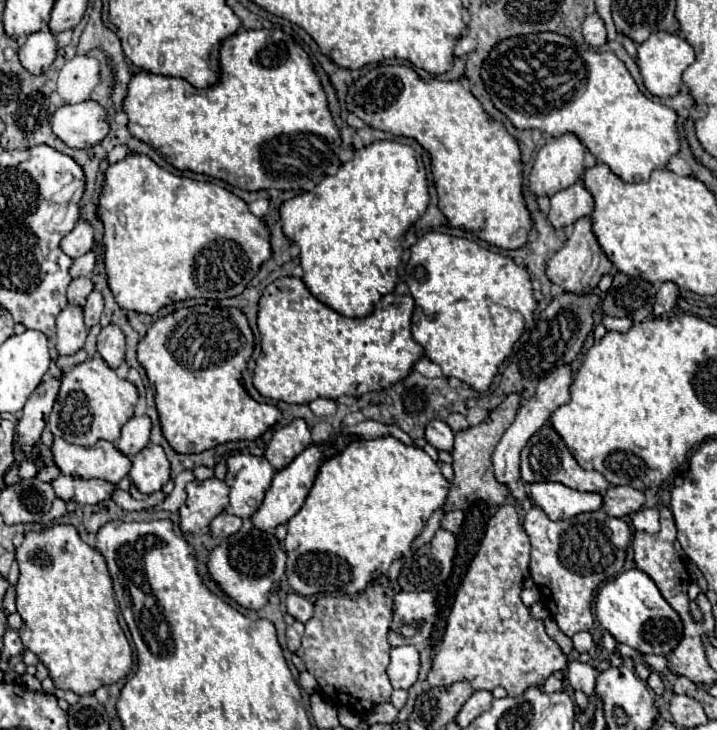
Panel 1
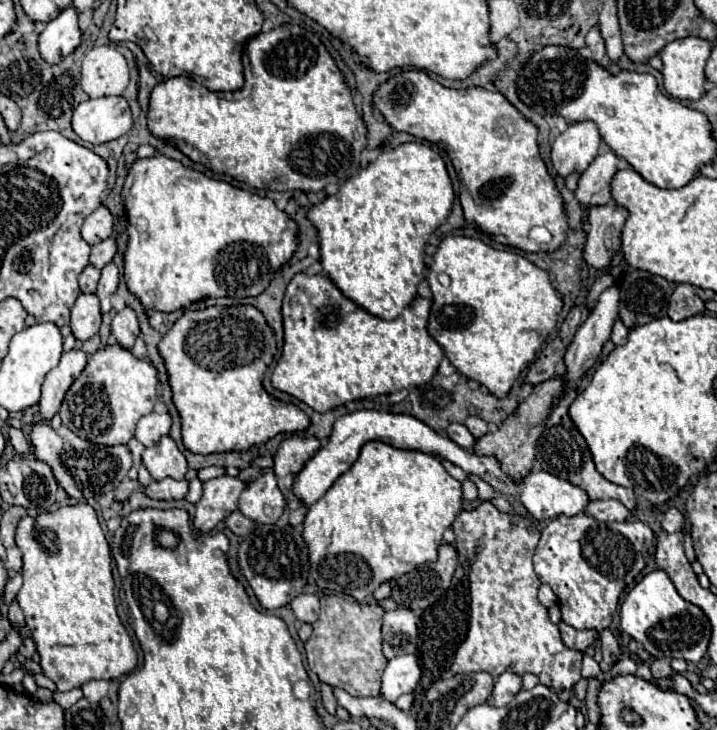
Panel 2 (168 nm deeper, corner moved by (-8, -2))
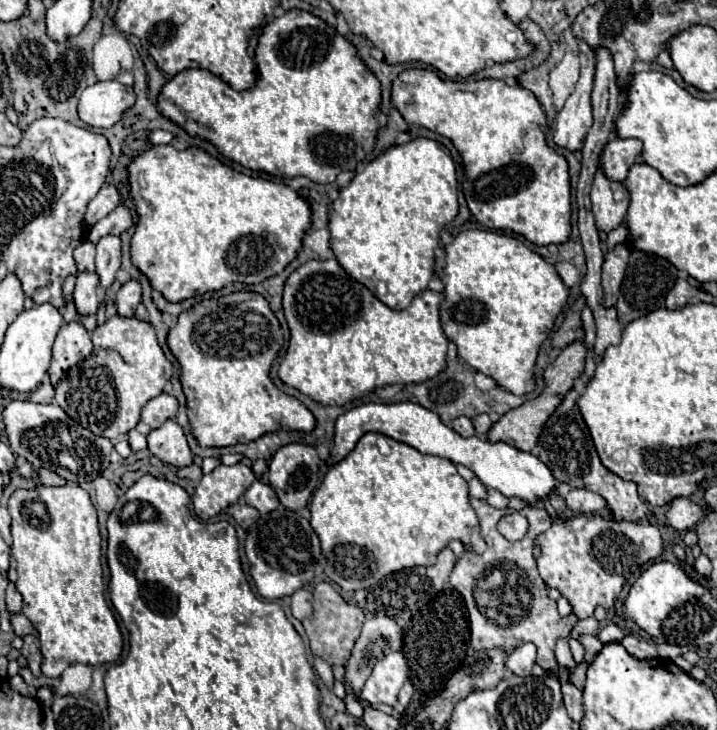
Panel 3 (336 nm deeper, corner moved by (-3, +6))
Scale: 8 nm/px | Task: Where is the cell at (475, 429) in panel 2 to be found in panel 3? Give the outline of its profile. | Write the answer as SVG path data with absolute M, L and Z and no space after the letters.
M477 415L477 417L473 419L473 425L475 425L477 437L485 437L487 431L489 431L489 427L491 427L491 419L489 419L487 415Z

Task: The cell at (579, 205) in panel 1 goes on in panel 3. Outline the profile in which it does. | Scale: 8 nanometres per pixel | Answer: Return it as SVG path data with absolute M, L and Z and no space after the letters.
M613 137L605 145L605 149L599 157L605 177L611 181L623 181L627 177L629 167L635 163L639 153L641 153L641 141Z

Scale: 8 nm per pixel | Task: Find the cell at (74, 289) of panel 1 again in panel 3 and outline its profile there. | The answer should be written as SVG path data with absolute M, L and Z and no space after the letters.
M83 241L83 243L75 249L75 263L77 263L77 271L79 271L79 273L83 273L83 271L93 273L93 271L95 271L93 249L95 249L95 245L89 243L89 241Z

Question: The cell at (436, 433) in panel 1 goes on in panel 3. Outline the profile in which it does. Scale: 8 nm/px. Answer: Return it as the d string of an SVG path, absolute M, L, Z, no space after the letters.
M457 417L457 419L453 421L453 429L455 429L461 437L473 437L473 435L475 435L473 423L471 423L471 419L467 419L467 417Z

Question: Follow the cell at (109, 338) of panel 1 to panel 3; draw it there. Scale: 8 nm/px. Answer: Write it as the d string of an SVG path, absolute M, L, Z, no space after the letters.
M137 281L125 283L115 299L119 317L133 317L139 303L141 303L141 285Z

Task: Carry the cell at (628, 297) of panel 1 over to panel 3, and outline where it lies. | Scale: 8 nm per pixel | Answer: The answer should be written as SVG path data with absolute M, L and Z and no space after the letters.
M633 251L629 265L627 265L627 273L621 285L621 295L619 301L615 305L617 313L619 313L619 321L621 325L631 323L637 317L643 317L655 309L661 309L665 305L665 297L669 293L669 289L675 285L679 277L679 271L665 259L655 257L655 255L647 255L641 251Z

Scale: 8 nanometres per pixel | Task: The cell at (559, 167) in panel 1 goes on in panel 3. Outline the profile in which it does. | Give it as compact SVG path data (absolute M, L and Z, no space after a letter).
M581 39L579 41L579 59L581 59L581 77L575 91L569 95L565 107L555 119L553 141L557 147L567 151L581 151L585 137L593 125L591 117L591 89L595 75L595 51Z

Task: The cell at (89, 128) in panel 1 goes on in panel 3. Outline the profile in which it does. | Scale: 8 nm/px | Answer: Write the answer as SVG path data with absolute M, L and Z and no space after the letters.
M103 81L87 87L79 99L77 113L93 129L109 129L121 121L123 113L133 107L133 87L117 81Z

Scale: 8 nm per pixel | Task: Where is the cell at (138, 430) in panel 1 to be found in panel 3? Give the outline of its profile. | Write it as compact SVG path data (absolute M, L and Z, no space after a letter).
M161 393L141 409L141 421L147 423L151 429L159 429L167 419L175 417L175 413L177 413L177 399L173 395Z

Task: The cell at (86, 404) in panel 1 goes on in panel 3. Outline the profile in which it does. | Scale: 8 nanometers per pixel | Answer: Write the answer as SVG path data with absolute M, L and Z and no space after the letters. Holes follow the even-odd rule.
M113 315L91 333L91 341L93 353L71 367L57 383L55 401L81 427L95 435L115 439L117 435L135 429L143 405L163 391L165 383L171 379L173 367L157 343L155 329L135 317L123 319ZM117 349L129 349L131 353L125 355Z

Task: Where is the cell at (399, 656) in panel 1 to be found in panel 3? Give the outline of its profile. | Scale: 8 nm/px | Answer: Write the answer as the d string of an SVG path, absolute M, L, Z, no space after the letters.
M389 653L373 667L373 673L361 691L361 697L369 703L387 703L391 707L397 707L397 693L407 677L409 665L403 653Z

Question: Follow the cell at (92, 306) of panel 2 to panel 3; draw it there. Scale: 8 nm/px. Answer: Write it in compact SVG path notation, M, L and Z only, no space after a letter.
M79 273L75 283L75 309L79 315L93 315L97 313L99 305L103 303L105 289L99 283L99 277L95 273Z

